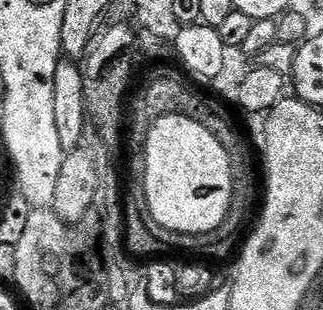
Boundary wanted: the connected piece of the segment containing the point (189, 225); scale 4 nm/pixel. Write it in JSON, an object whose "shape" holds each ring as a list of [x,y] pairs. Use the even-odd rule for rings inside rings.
{"shape":[[[180,115],[161,117],[161,121],[154,123],[151,126],[151,132],[147,134],[147,153],[141,160],[141,166],[143,166],[143,191],[147,194],[147,207],[151,210],[150,218],[158,227],[162,227],[165,231],[174,231],[176,235],[196,235],[197,233],[209,233],[213,229],[217,229],[217,225],[221,225],[221,221],[225,221],[231,208],[231,199],[235,196],[231,162],[225,149],[221,149],[221,141],[217,141],[217,137],[213,137],[213,133],[209,133],[209,129],[205,129],[205,125],[197,125],[197,121],[189,121],[189,117]]]}

